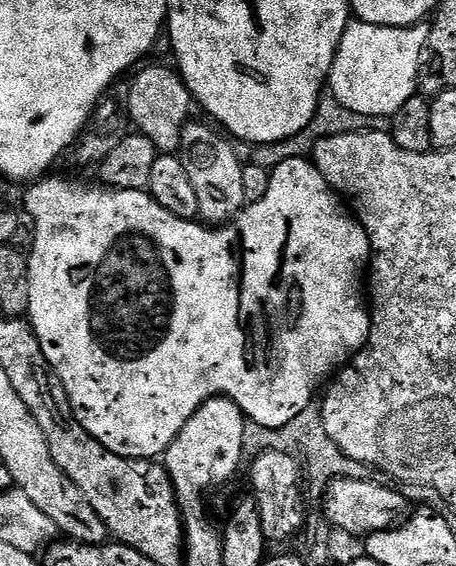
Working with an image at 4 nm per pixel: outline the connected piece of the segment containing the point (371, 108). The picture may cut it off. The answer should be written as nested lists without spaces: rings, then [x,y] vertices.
[[[352,19],[341,37],[327,78],[329,94],[350,111],[388,119],[417,94],[419,56],[426,46],[429,26],[382,28]]]

